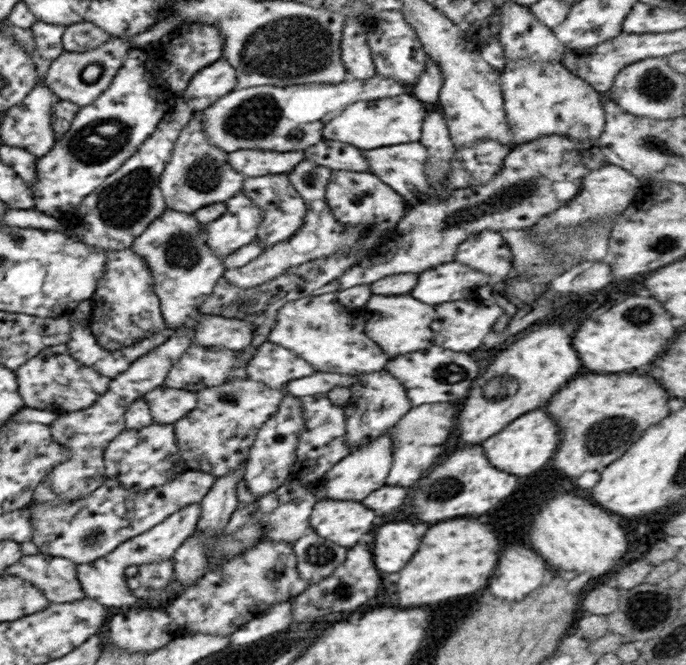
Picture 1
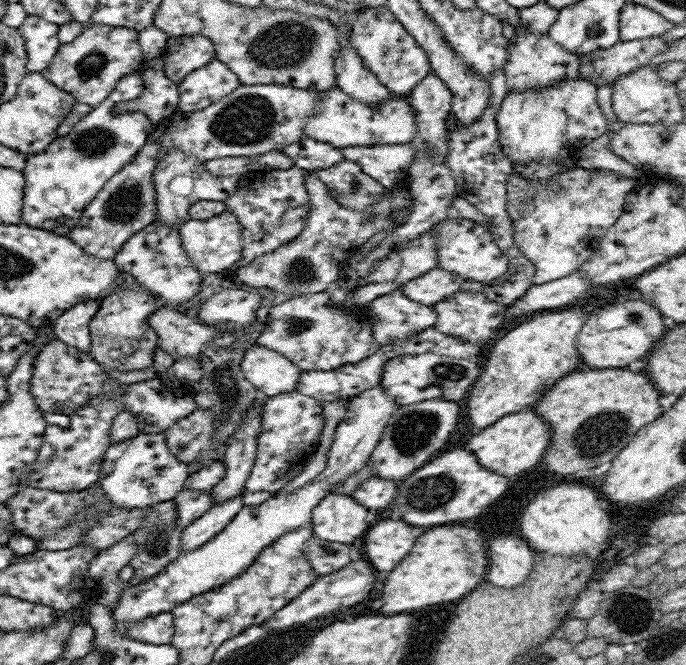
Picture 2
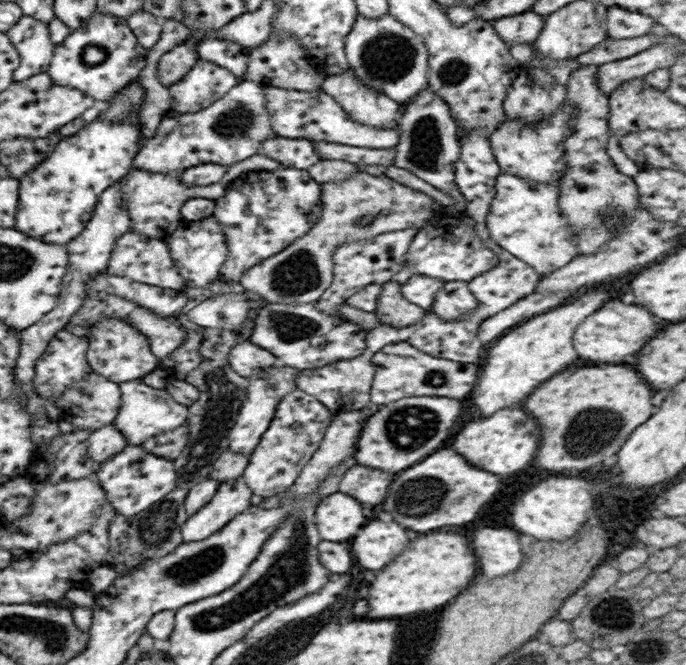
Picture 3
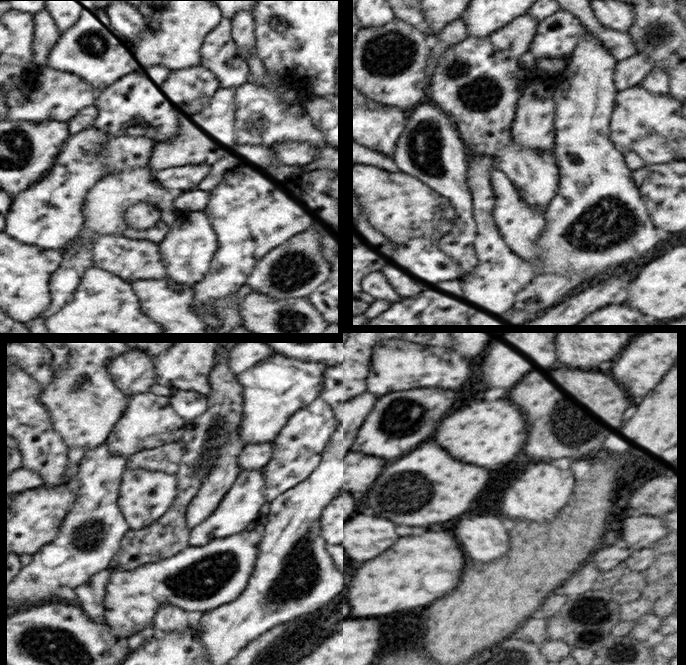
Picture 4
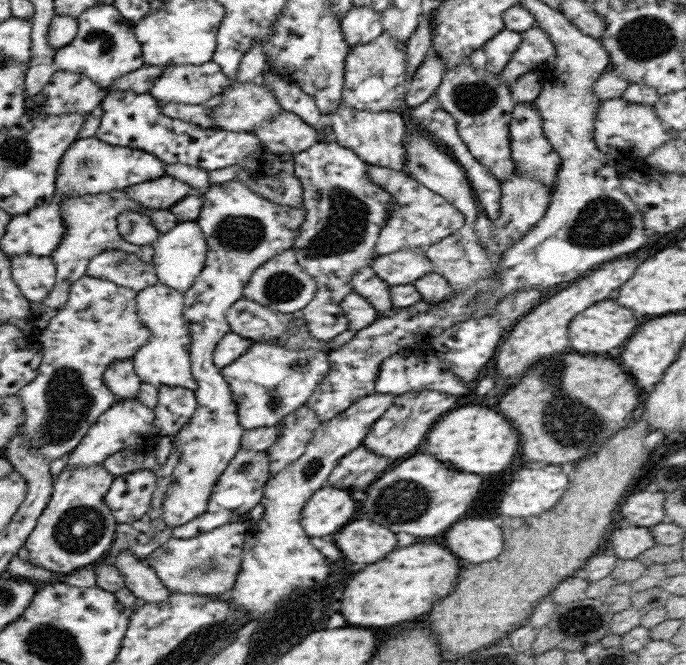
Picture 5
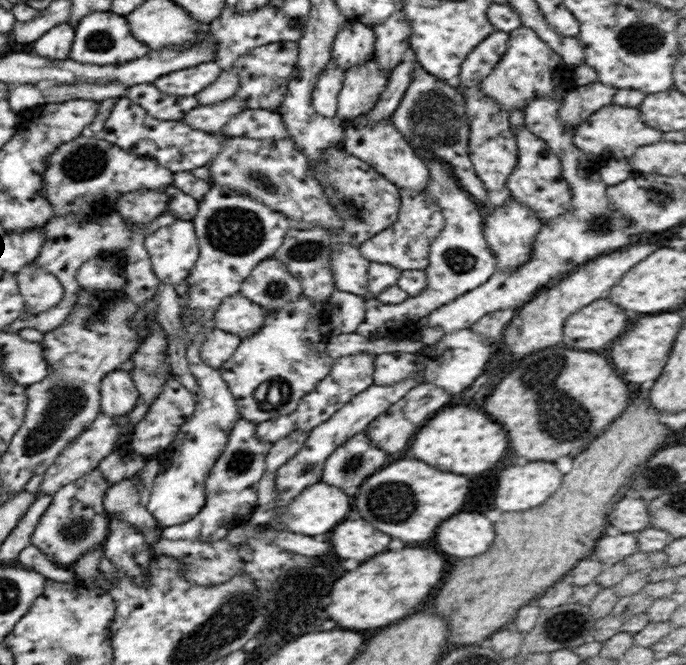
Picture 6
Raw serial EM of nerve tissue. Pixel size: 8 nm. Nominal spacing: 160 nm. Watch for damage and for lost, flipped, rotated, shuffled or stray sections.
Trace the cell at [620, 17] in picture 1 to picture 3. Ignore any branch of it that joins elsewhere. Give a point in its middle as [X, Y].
[579, 27]

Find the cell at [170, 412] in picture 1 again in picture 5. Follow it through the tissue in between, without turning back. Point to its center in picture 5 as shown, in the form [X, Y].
[124, 426]

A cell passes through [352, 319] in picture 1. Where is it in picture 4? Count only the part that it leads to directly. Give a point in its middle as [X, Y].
[293, 324]

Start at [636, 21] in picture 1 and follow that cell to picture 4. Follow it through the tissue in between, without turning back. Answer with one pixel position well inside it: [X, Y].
[616, 15]

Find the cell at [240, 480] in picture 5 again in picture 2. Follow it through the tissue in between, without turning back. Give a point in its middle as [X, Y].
[196, 535]

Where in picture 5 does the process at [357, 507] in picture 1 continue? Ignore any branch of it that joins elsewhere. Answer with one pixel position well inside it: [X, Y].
[326, 513]

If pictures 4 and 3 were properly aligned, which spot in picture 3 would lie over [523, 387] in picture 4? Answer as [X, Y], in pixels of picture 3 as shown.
[525, 397]

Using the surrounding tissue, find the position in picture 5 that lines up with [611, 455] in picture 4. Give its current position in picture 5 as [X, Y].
[614, 464]

